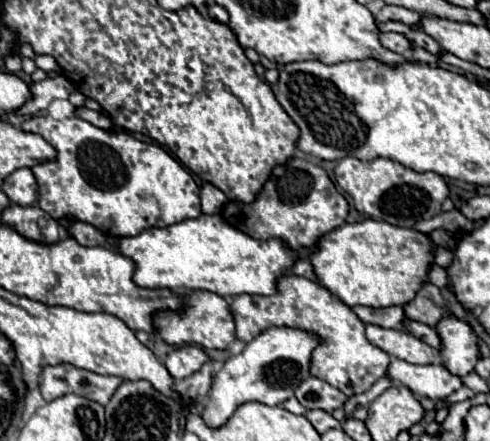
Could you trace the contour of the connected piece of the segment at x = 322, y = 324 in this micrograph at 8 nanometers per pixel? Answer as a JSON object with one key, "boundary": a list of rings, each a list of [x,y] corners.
{"boundary":[[[285,273],[277,281],[275,295],[233,297],[229,307],[235,319],[235,337],[243,343],[253,341],[263,329],[273,325],[297,327],[317,333],[323,339],[323,343],[313,351],[311,375],[325,379],[329,385],[335,385],[339,391],[343,391],[349,397],[369,391],[371,385],[385,375],[387,365],[391,361],[391,357],[385,351],[367,341],[365,325],[359,321],[359,317],[355,317],[355,313],[345,303],[341,303],[327,289],[305,277]]]}

